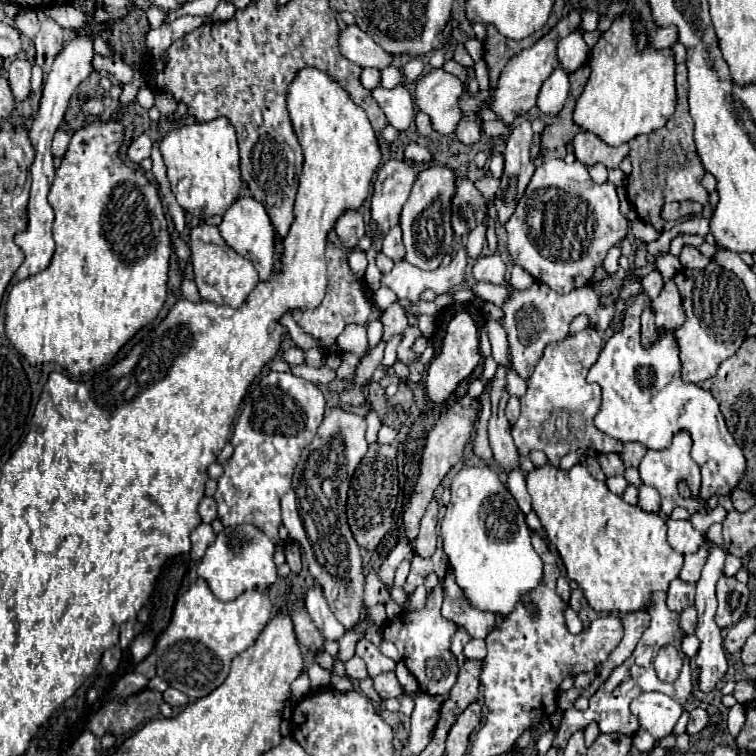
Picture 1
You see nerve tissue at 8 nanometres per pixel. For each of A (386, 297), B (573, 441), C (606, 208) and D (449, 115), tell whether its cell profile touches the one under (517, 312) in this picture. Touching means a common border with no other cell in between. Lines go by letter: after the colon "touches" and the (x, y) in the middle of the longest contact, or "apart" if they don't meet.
A: apart
B: touches (543, 352)
C: touches (551, 288)
D: apart

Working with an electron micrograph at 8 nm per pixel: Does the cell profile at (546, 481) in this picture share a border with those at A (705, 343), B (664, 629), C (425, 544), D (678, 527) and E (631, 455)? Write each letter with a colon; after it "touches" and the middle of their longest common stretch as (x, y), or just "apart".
A: apart
B: touches (652, 595)
C: apart
D: touches (668, 541)
E: apart

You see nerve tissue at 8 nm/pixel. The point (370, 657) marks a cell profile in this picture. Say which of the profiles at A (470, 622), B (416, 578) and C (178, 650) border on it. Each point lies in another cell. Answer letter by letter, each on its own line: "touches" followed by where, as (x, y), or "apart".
A: apart
B: apart
C: apart

